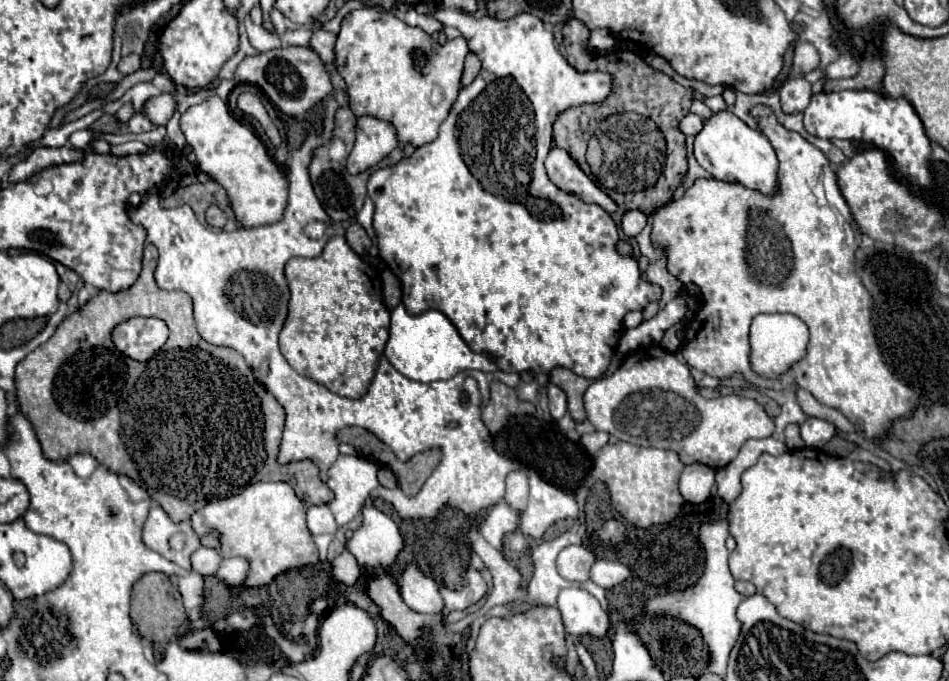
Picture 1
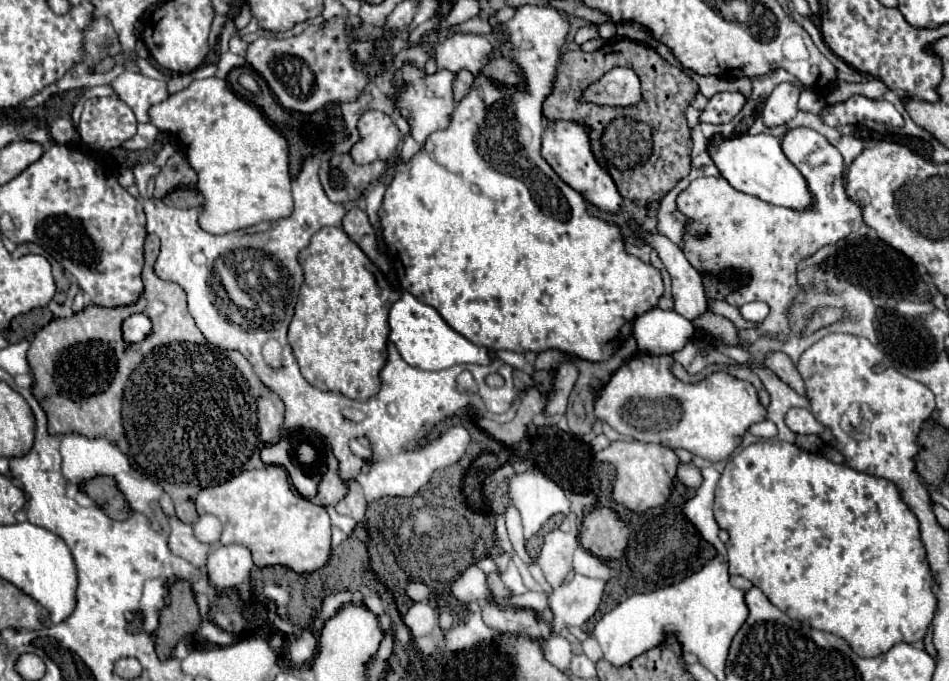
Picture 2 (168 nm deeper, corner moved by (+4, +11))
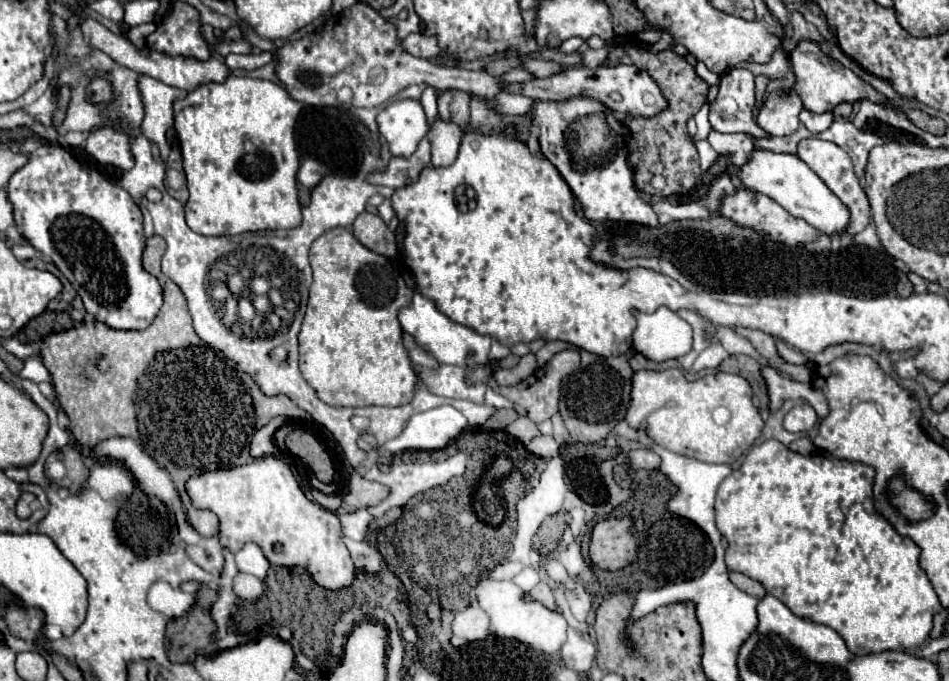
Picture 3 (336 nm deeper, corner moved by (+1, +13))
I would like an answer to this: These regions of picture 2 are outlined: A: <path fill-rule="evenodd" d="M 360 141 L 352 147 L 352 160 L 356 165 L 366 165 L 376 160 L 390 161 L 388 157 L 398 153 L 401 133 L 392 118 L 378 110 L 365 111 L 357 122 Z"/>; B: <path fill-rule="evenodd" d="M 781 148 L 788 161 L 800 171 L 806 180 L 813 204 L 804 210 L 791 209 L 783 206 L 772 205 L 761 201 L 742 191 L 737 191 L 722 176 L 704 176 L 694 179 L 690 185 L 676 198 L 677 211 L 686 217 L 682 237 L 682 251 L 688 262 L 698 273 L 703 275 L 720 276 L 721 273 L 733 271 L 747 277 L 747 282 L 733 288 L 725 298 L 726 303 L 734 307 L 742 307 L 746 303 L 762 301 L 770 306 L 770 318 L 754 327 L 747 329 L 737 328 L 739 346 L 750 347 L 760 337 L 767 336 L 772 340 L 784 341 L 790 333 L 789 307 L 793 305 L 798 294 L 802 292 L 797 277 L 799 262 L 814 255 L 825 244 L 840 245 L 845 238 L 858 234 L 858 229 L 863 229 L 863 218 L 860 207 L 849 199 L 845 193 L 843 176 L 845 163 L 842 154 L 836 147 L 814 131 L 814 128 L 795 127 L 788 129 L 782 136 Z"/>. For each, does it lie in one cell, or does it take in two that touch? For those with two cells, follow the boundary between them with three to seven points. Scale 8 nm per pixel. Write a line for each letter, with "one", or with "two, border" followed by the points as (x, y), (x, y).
A: one
B: one

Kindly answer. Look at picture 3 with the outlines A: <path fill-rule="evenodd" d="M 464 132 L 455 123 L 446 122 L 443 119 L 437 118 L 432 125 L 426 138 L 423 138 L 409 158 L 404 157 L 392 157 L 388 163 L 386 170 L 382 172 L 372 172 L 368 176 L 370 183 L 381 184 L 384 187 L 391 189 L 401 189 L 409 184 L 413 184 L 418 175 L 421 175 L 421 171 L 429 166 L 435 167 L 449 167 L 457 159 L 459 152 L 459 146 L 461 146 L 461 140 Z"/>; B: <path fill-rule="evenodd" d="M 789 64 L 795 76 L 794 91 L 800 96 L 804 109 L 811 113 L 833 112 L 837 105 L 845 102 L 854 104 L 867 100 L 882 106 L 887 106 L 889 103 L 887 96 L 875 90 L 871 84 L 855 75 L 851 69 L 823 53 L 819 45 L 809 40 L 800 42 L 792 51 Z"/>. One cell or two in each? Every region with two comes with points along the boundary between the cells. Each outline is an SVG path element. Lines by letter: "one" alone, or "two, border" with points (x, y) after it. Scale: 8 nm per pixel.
A: two, border (426, 138), (429, 142), (430, 163), (432, 165)
B: one

